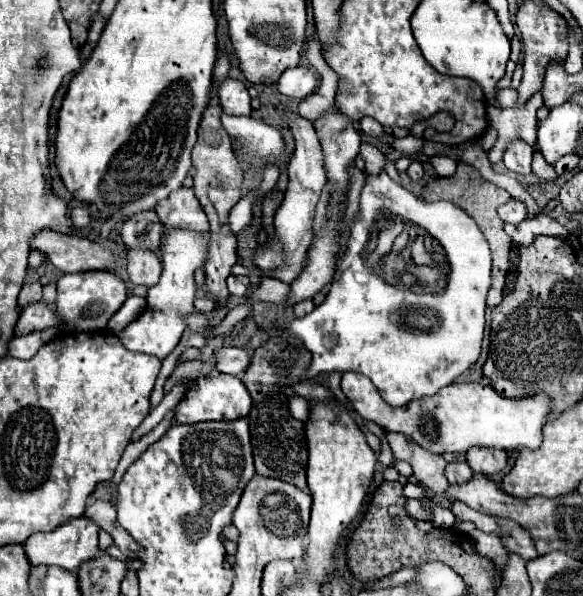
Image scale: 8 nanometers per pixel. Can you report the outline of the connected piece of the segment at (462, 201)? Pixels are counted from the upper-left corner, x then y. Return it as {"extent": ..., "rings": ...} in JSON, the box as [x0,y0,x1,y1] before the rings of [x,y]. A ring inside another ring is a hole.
{"extent":[422,163,512,307],"rings":[[[458,163],[458,169],[452,177],[440,177],[440,179],[434,179],[430,181],[424,191],[422,191],[422,199],[426,203],[432,203],[432,201],[452,201],[454,205],[458,205],[460,209],[464,209],[474,221],[476,225],[480,227],[480,231],[484,233],[486,241],[490,243],[490,249],[492,249],[492,285],[490,285],[490,291],[488,291],[488,307],[496,307],[500,301],[502,301],[502,289],[504,289],[504,277],[506,277],[506,271],[508,271],[508,261],[510,261],[510,245],[512,245],[512,239],[504,233],[502,229],[502,219],[498,217],[496,209],[500,205],[504,205],[510,195],[496,187],[494,183],[482,179],[482,175],[478,175],[478,169],[474,169],[472,165],[466,165],[466,163]]]}

